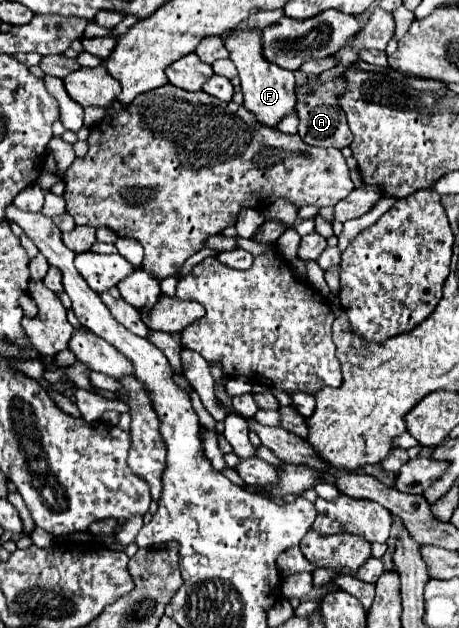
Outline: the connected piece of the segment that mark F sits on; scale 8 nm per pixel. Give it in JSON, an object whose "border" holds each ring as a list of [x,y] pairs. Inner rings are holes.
{"border":[[[242,29],[226,39],[226,49],[230,51],[230,59],[234,61],[240,77],[240,87],[244,95],[244,107],[256,115],[258,123],[264,127],[276,127],[284,117],[292,115],[296,109],[294,101],[294,87],[296,79],[294,73],[286,69],[278,69],[278,65],[270,65],[268,61],[262,61],[262,33]]]}

